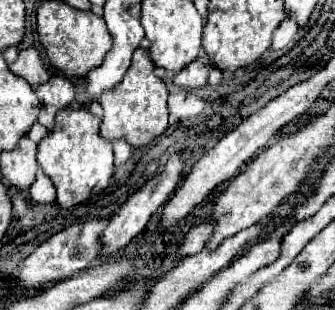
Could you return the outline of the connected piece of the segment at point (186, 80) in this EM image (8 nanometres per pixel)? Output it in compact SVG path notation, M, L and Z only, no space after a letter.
M194 60L192 64L188 64L180 74L172 76L174 84L178 88L184 88L184 90L196 90L196 88L202 88L208 84L208 66L206 62L202 60Z

